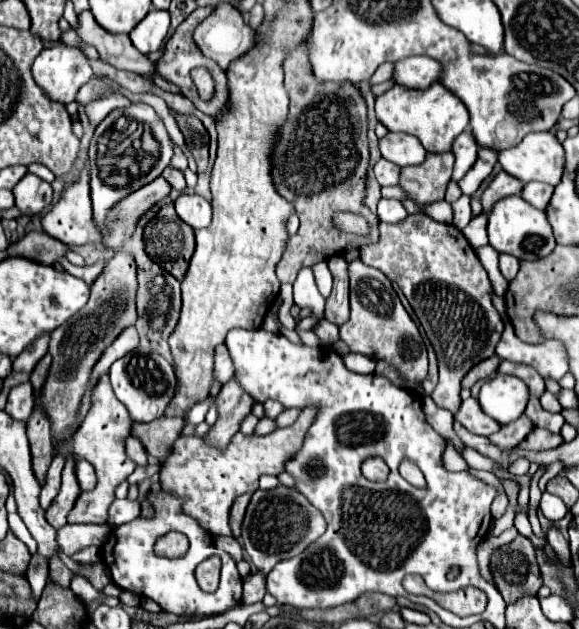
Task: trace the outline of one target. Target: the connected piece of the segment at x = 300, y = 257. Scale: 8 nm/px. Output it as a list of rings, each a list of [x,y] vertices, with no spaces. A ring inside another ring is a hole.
[[[300,45],[296,51],[290,51],[286,61],[284,61],[284,71],[286,71],[286,89],[290,95],[290,115],[286,125],[282,127],[280,139],[274,147],[274,185],[278,193],[294,203],[296,215],[300,217],[300,229],[296,235],[288,239],[286,253],[282,255],[282,261],[276,267],[276,275],[280,283],[294,283],[296,275],[302,267],[312,267],[318,261],[324,261],[332,255],[340,255],[346,251],[348,243],[354,247],[370,245],[378,241],[378,217],[370,213],[368,207],[362,209],[362,197],[364,197],[364,181],[366,181],[366,169],[368,169],[368,141],[366,141],[366,105],[364,99],[356,89],[348,89],[346,85],[338,83],[320,83],[314,81],[310,73],[310,63],[308,63],[308,53],[306,47]],[[336,211],[352,211],[358,215],[364,215],[370,223],[370,235],[368,237],[356,237],[356,235],[344,235],[338,233],[330,225],[330,217]]]

